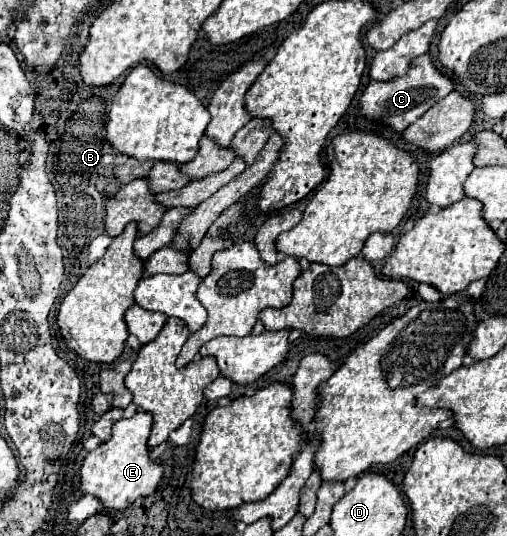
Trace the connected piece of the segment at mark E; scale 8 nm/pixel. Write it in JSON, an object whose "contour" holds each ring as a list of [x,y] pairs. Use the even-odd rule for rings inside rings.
{"contour":[[[138,411],[130,419],[120,419],[112,427],[112,437],[90,451],[82,461],[80,483],[82,491],[102,499],[106,509],[124,509],[138,497],[152,495],[164,479],[164,465],[150,457],[148,431],[152,429],[152,415]]]}

